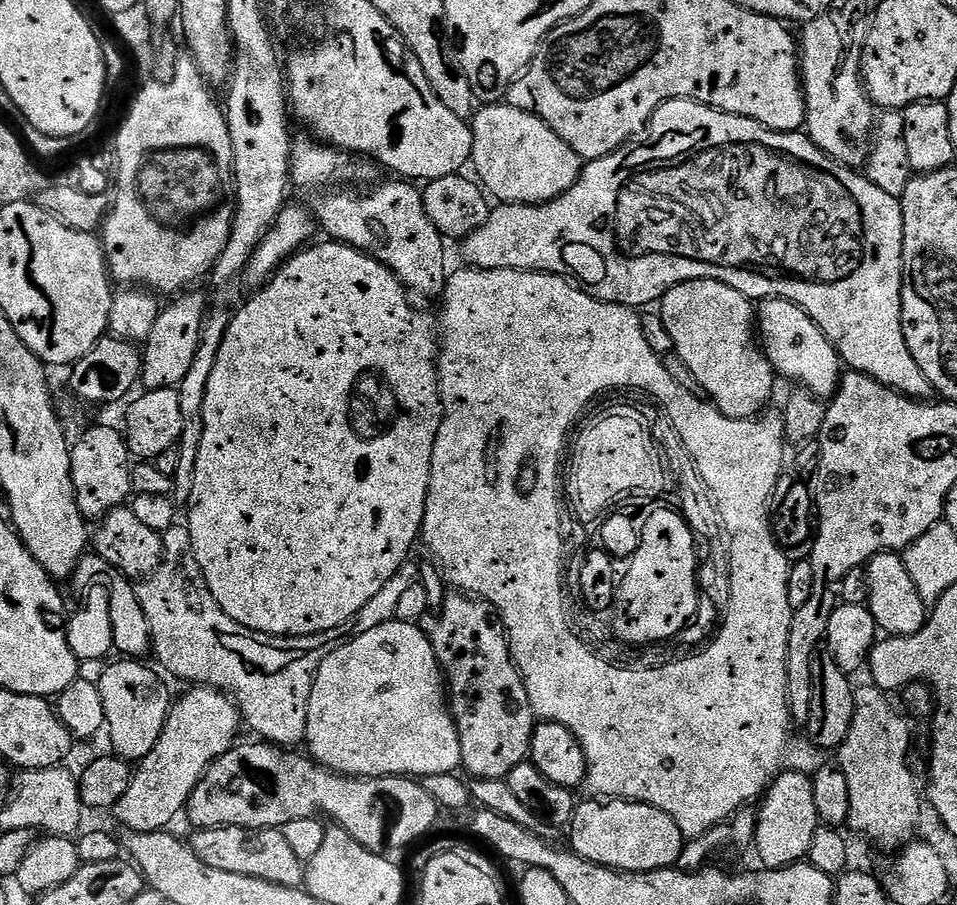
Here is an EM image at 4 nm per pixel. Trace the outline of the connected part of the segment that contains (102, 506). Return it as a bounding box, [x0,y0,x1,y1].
[72,424,134,521]

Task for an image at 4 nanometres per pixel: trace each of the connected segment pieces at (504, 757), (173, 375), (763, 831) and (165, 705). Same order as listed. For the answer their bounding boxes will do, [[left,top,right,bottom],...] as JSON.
[[427,594,538,780],[142,290,210,389],[754,770,820,869],[98,662,170,762]]

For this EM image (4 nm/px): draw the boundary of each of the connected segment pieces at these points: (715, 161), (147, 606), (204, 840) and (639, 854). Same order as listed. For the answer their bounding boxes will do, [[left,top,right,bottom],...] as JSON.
[[463,100,934,401],[136,522,418,746],[190,828,305,888],[570,799,685,870]]

